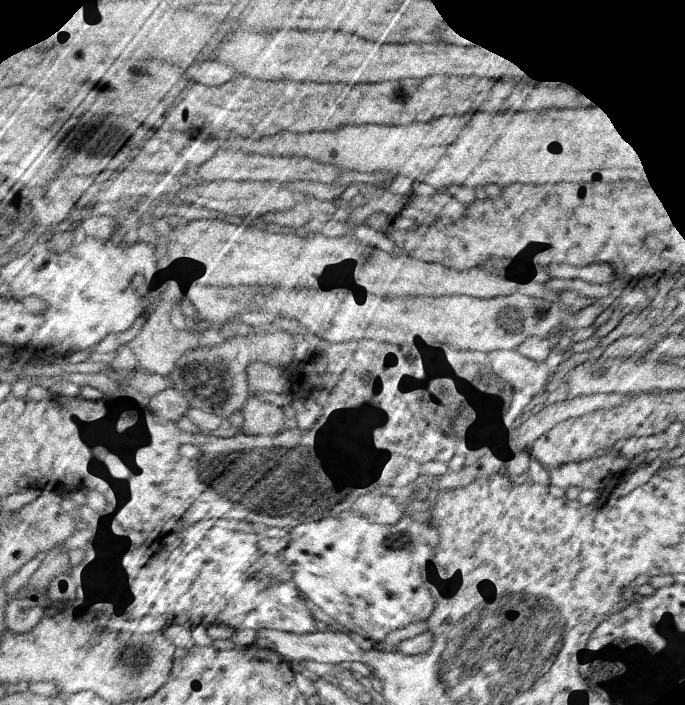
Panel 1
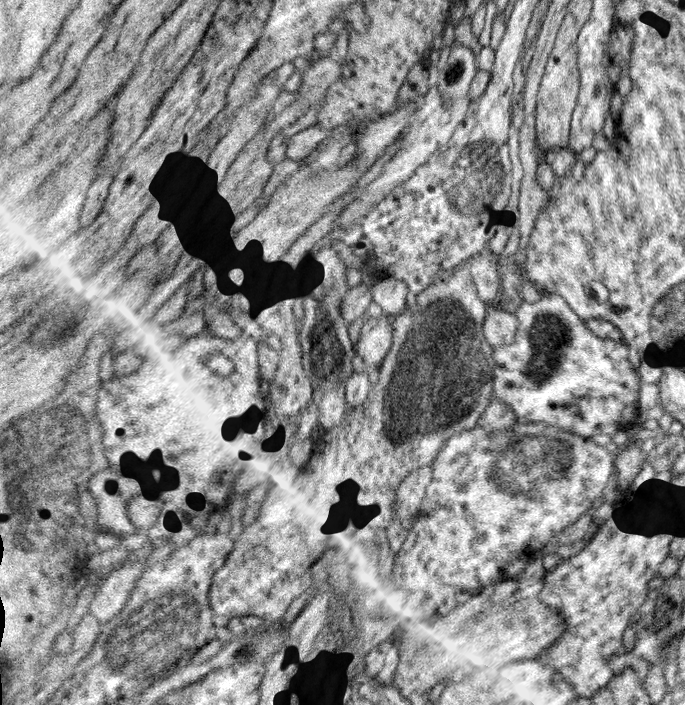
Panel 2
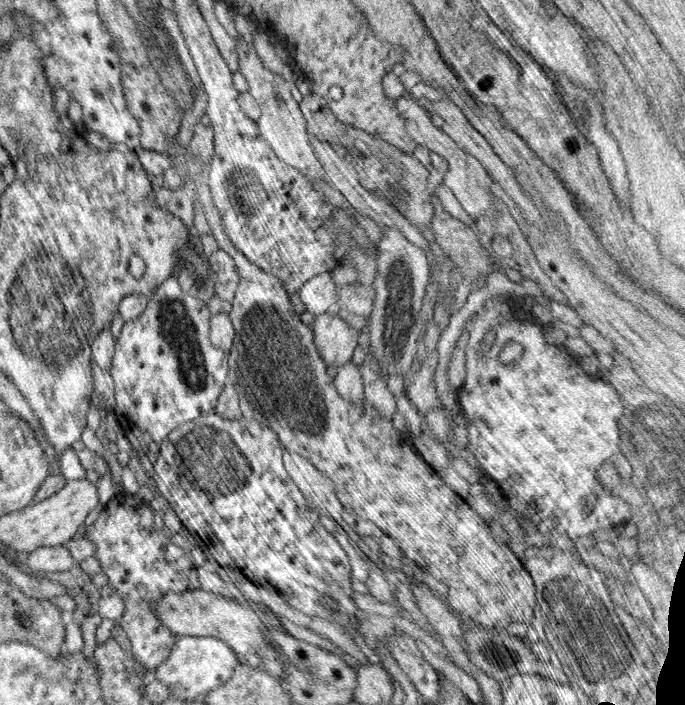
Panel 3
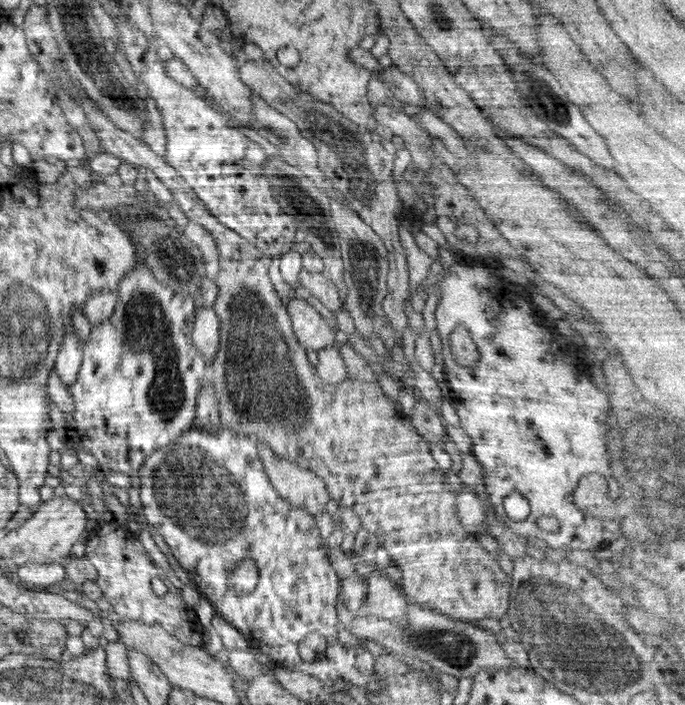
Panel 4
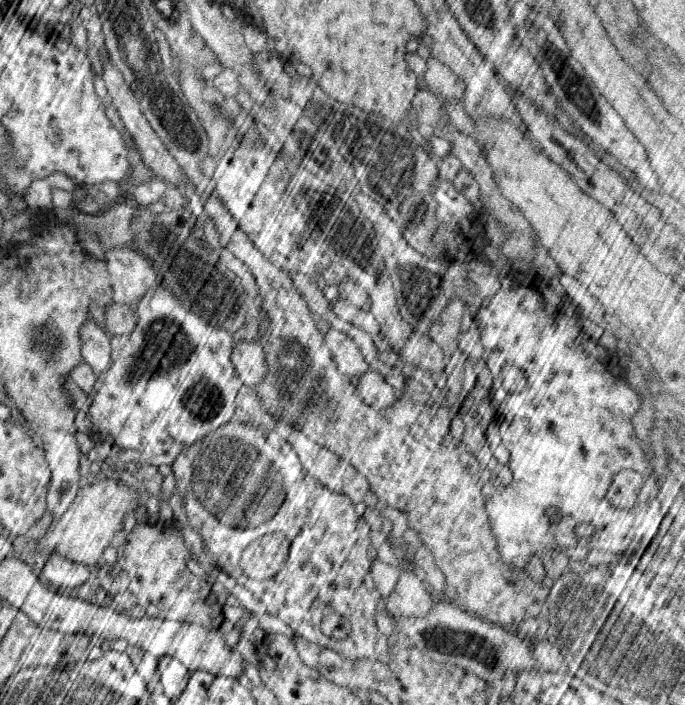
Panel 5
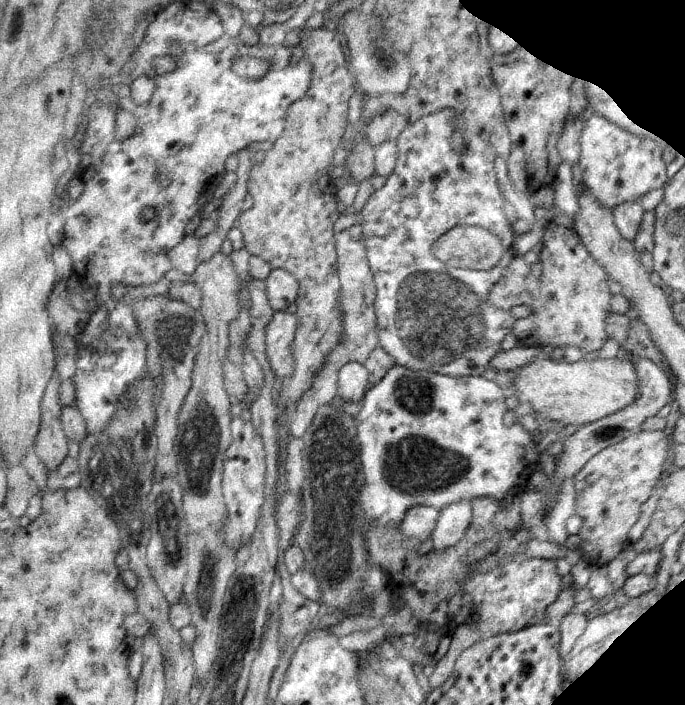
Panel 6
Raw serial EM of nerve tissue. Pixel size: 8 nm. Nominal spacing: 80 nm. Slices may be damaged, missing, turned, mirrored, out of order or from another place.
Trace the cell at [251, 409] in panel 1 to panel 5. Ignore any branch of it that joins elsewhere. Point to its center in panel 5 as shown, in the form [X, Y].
[348, 357]

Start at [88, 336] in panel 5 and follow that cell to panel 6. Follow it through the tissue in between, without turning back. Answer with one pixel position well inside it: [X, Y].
[452, 521]

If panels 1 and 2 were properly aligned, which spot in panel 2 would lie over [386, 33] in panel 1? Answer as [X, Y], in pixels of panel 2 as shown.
[175, 5]

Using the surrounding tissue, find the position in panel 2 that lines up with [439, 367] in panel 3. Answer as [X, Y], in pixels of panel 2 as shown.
[284, 373]

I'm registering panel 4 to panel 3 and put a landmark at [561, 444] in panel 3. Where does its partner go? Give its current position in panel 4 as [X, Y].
[546, 448]

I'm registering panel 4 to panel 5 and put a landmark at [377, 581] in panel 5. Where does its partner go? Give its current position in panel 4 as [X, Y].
[347, 589]

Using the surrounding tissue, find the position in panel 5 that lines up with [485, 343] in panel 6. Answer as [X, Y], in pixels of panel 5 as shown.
[192, 491]

